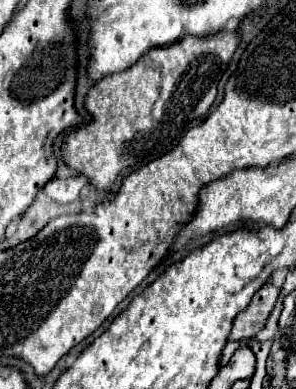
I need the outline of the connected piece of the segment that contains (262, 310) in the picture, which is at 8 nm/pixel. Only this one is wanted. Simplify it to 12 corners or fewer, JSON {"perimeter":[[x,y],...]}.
{"perimeter":[[265,283],[235,321],[227,341],[257,335],[279,297]]}

